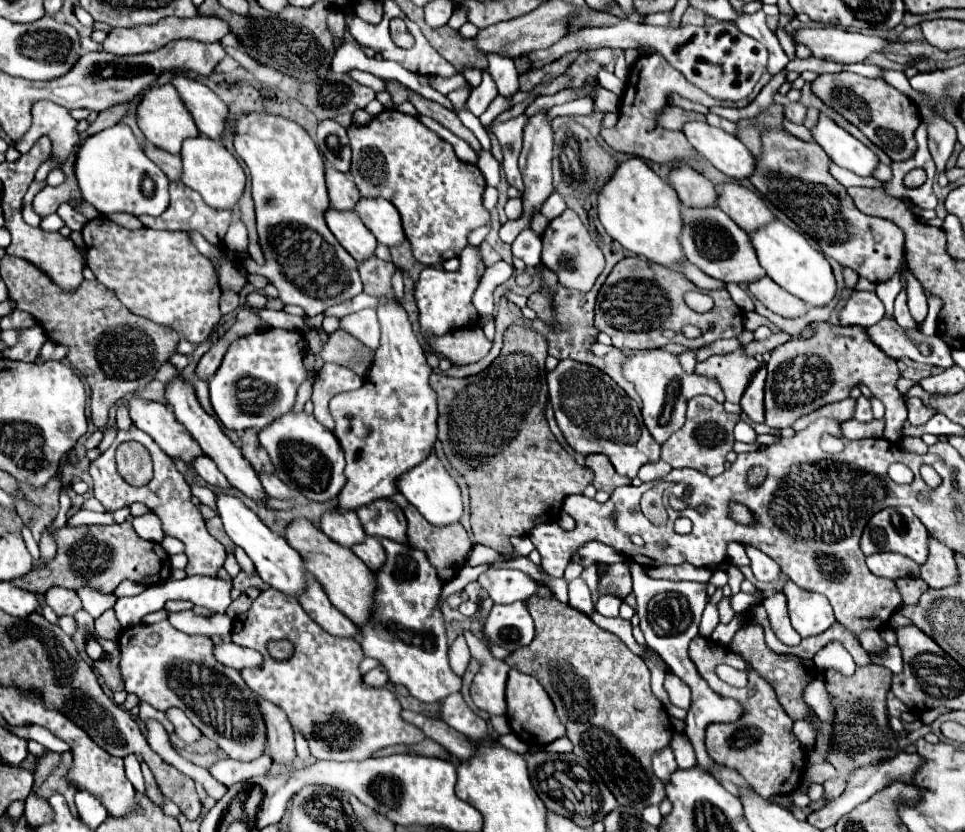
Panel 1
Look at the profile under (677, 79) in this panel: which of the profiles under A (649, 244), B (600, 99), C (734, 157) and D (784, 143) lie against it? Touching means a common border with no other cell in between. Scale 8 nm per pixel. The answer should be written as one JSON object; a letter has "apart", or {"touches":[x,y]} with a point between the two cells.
{"A":{"touches":[638,157]},"B":{"touches":[620,103]},"C":{"touches":[689,142]},"D":"apart"}

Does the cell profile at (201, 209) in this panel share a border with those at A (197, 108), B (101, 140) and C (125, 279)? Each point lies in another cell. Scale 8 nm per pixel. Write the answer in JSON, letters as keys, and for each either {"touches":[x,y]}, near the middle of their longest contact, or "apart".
{"A":"apart","B":{"touches":[165,209]},"C":{"touches":[165,229]}}

